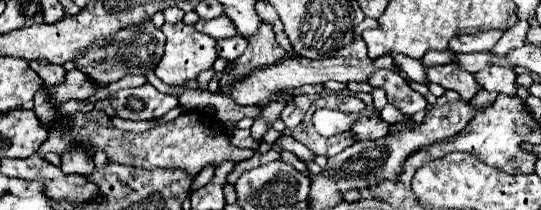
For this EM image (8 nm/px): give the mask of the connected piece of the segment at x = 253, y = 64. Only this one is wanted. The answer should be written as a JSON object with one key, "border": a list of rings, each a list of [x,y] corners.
{"border":[[[266,22],[260,24],[260,32],[256,32],[256,36],[248,36],[246,40],[248,40],[248,48],[246,48],[244,56],[240,56],[240,60],[232,62],[232,70],[228,74],[224,74],[220,86],[230,84],[232,80],[240,80],[246,74],[254,72],[256,68],[260,68],[264,64],[274,64],[286,56],[286,50],[276,42],[276,34],[274,34],[272,26]]]}

